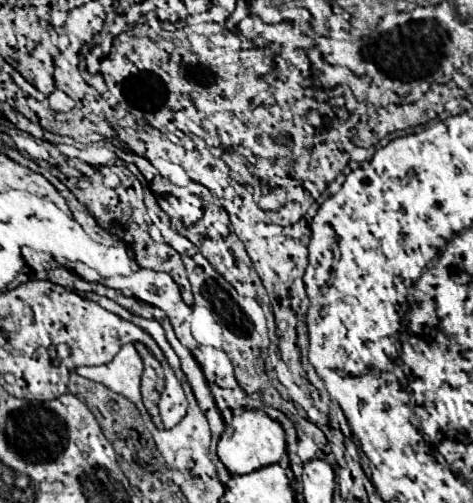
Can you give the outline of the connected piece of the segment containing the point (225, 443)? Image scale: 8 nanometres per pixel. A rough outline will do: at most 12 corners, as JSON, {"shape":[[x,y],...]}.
{"shape":[[237,409],[217,443],[229,473],[279,463],[283,427]]}

